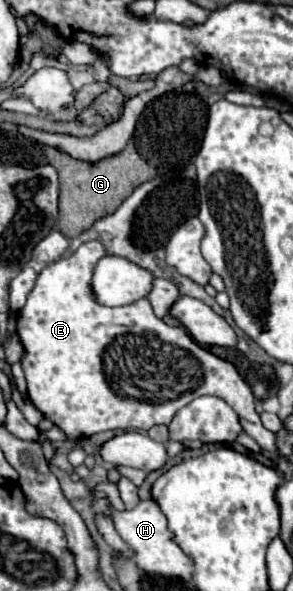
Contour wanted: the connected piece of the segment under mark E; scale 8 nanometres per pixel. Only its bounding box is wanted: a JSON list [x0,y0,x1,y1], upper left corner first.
[17,240,277,454]

